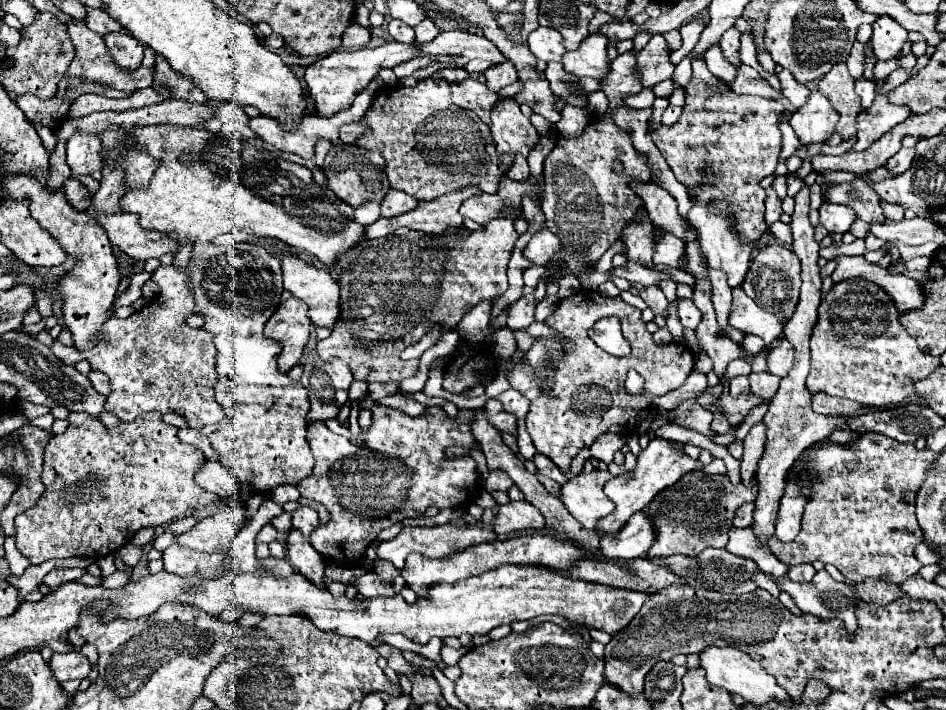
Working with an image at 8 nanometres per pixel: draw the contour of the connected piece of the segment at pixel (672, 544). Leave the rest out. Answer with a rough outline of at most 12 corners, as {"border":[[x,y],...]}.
{"border":[[686,474],[648,504],[648,556],[724,548],[756,484]]}

